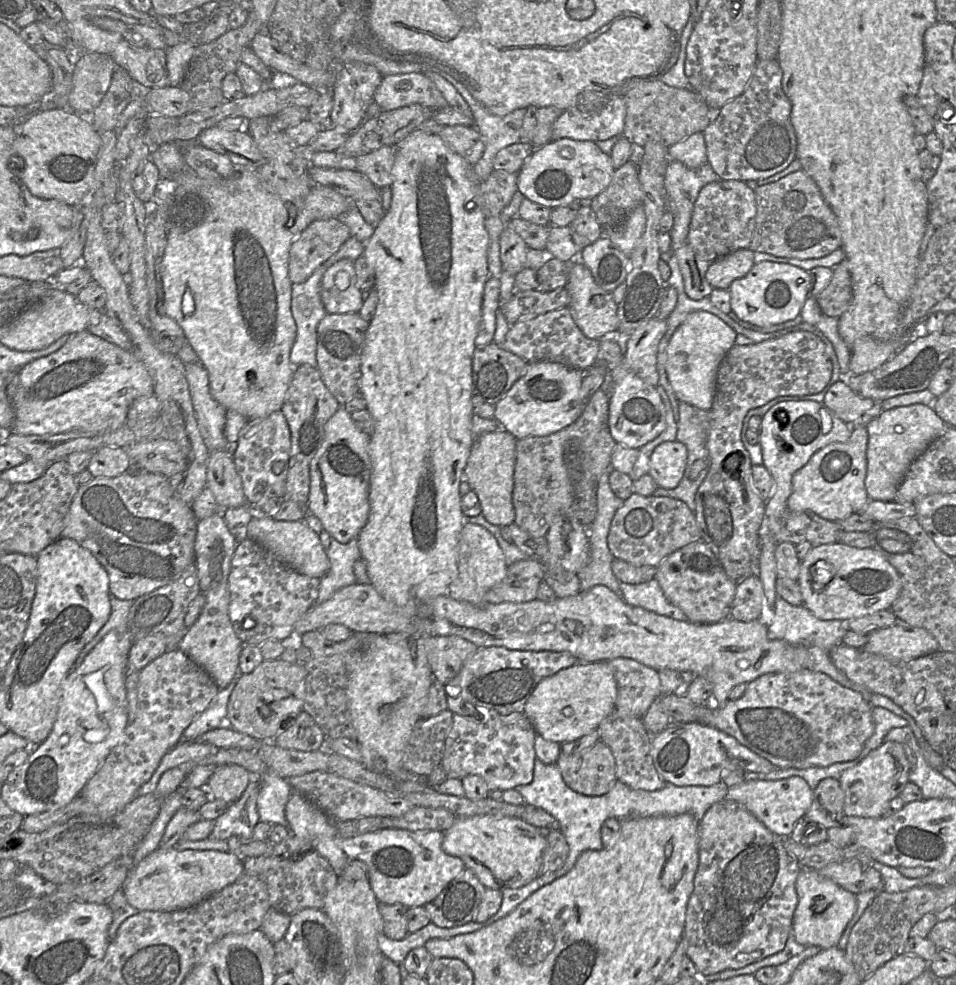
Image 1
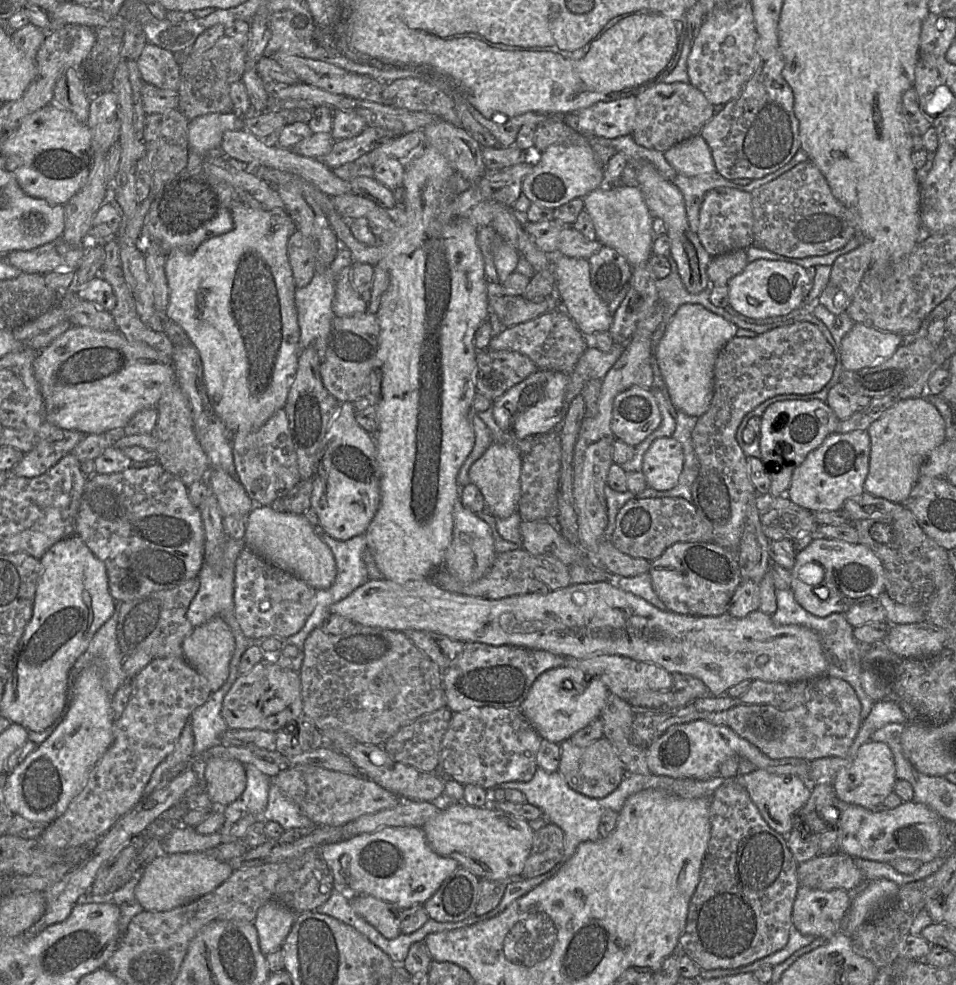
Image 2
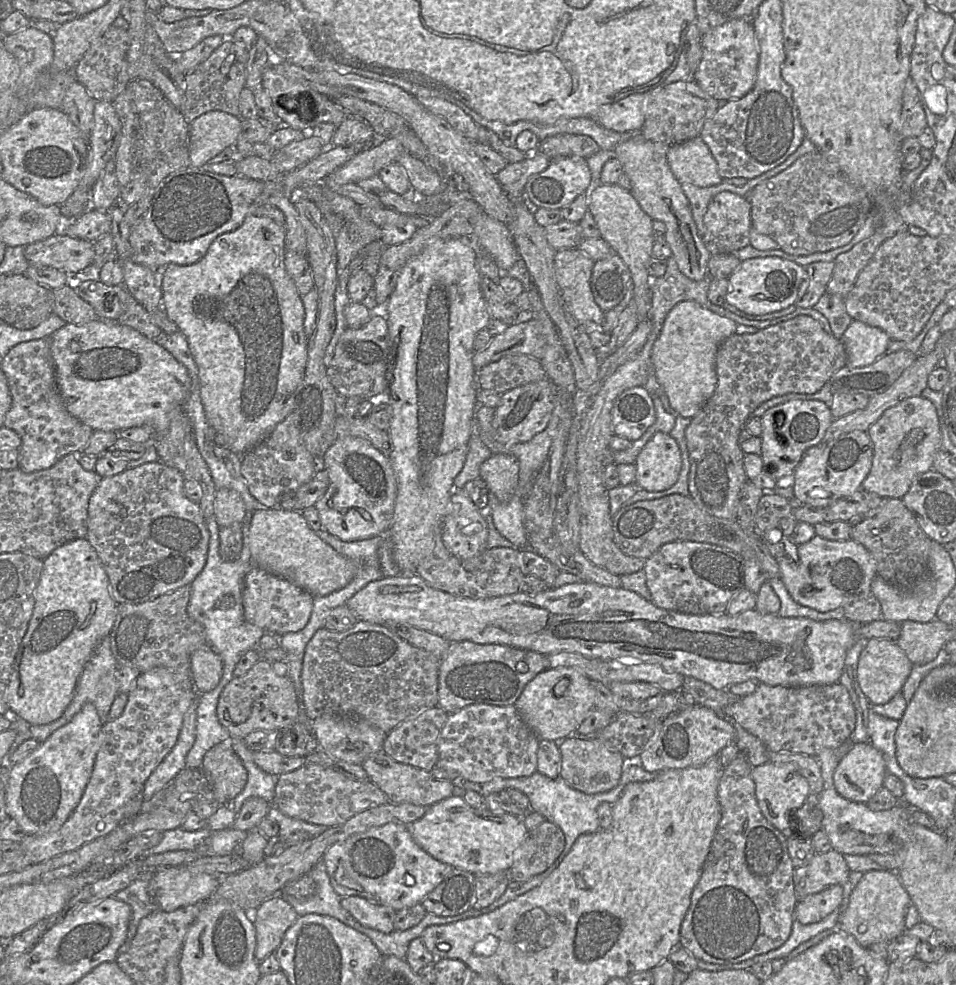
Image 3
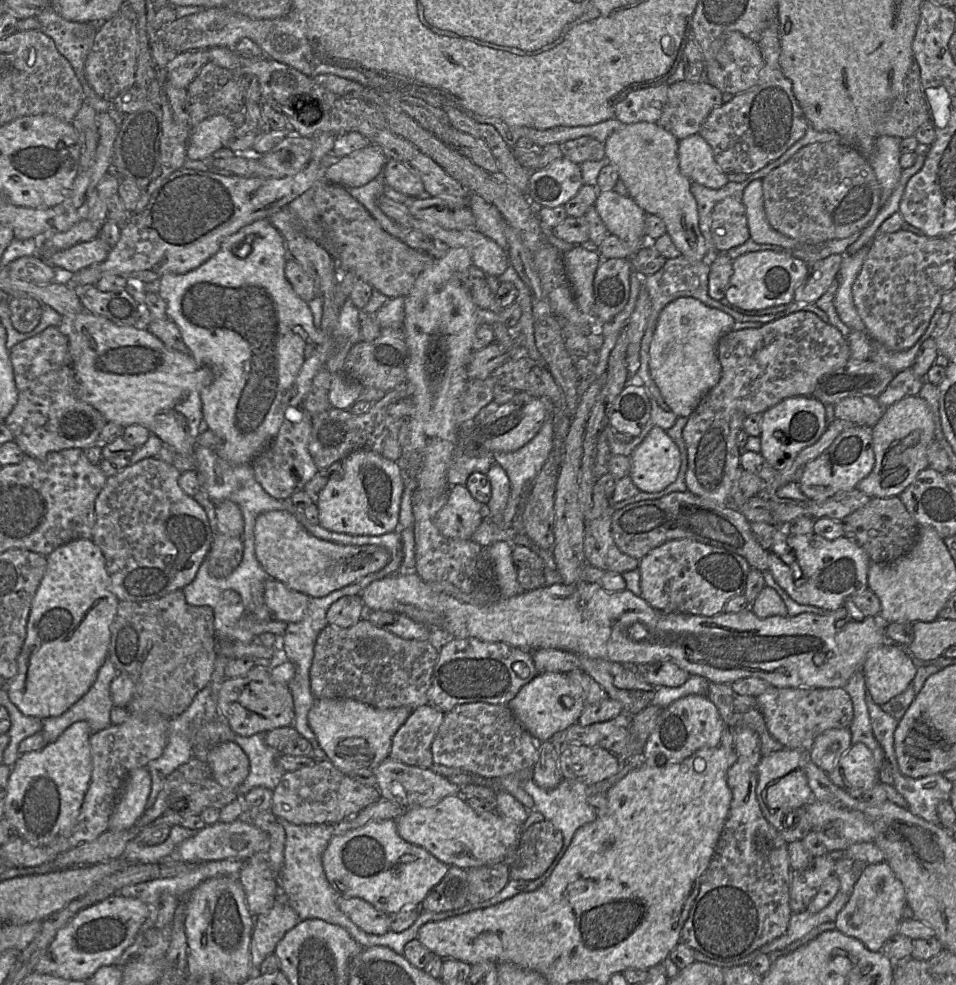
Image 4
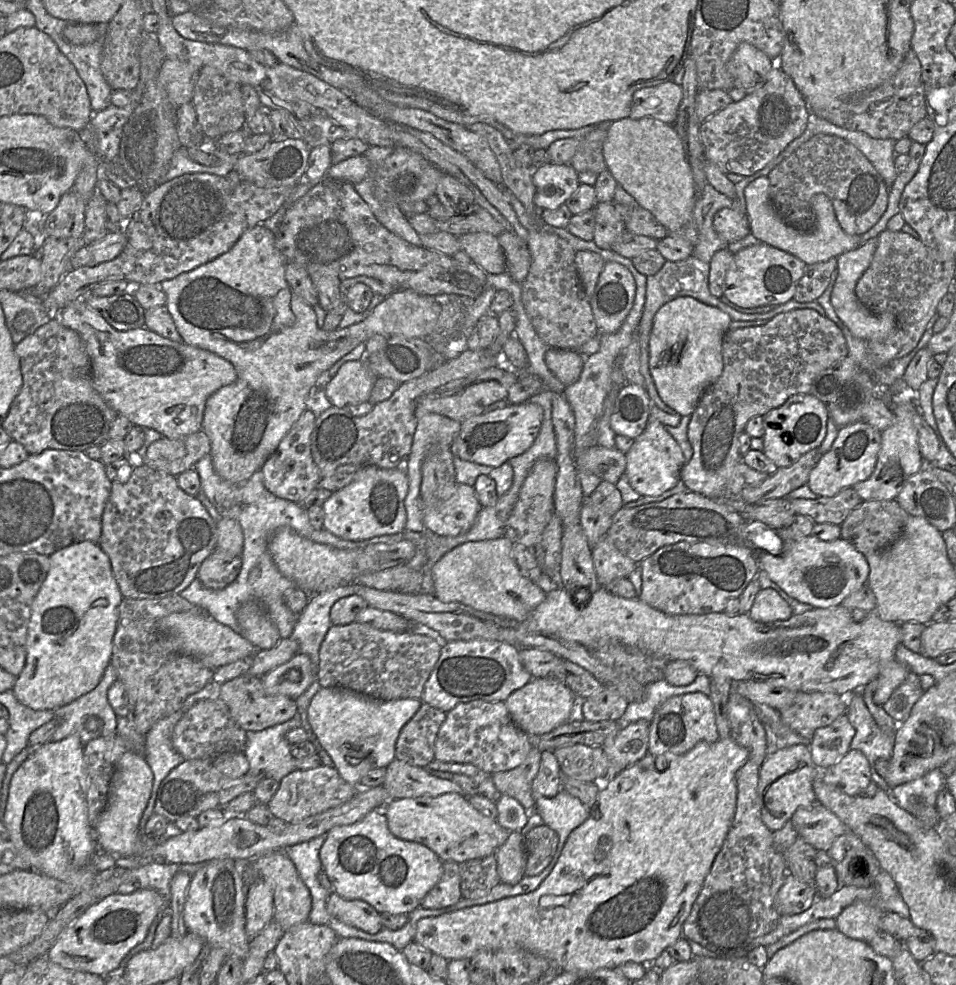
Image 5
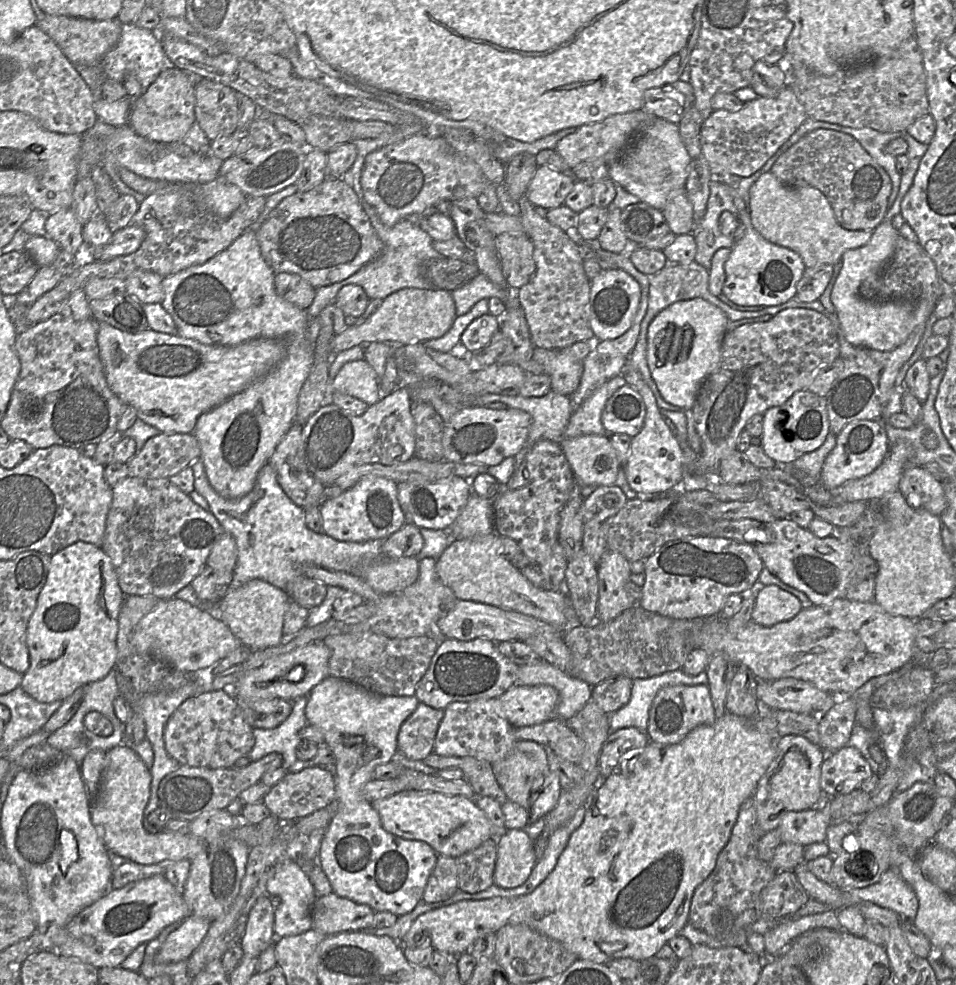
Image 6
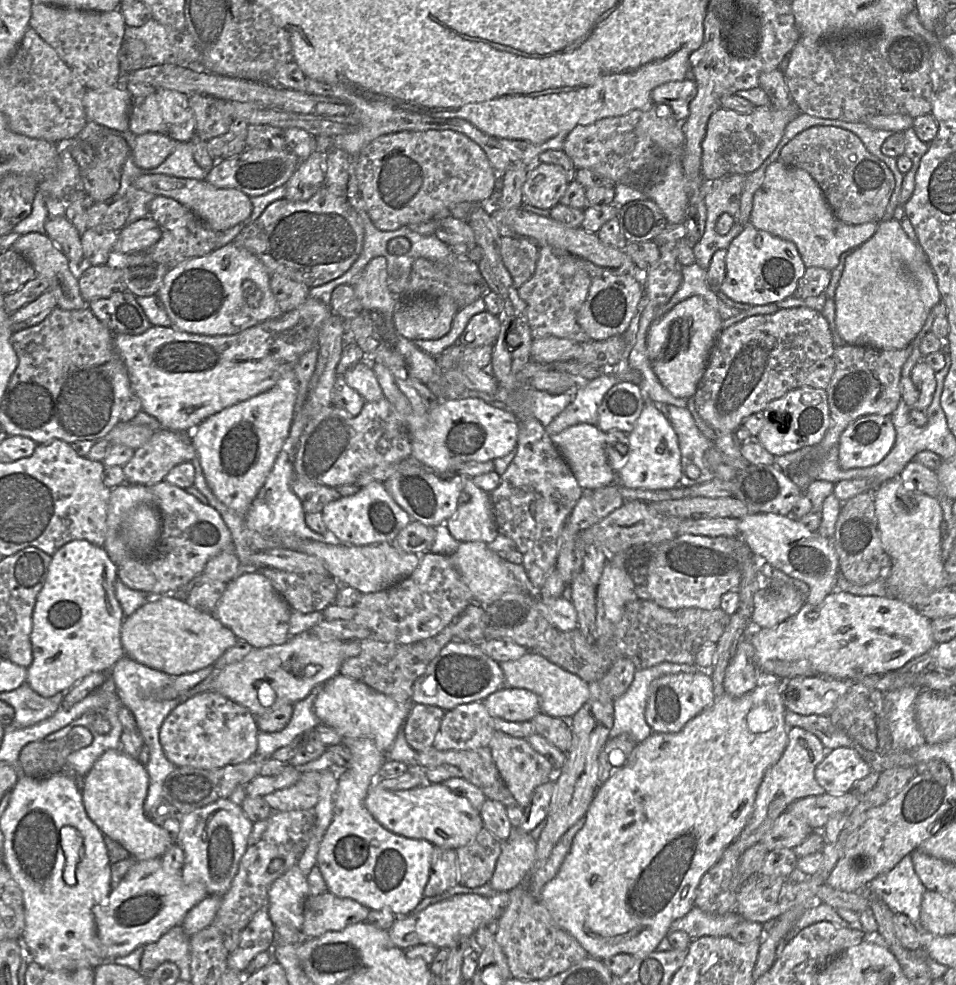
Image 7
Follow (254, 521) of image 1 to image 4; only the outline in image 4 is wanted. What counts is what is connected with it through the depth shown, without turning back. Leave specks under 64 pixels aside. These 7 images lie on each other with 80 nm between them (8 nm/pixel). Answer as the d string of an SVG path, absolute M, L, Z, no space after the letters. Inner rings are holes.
M288 510L260 514L256 518L254 536L256 558L269 577L310 598L324 597L348 586L384 568L391 559L390 552L381 546L341 545L316 538Z

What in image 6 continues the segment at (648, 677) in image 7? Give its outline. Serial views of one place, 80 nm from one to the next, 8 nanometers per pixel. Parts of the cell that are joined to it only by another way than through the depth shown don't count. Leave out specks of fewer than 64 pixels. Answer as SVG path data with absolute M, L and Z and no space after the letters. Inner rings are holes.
M680 668L658 676L633 680L628 703L610 714L610 732L635 727L647 733L649 712L656 695L662 688L672 685L708 685L708 675L702 671L696 676L690 676Z

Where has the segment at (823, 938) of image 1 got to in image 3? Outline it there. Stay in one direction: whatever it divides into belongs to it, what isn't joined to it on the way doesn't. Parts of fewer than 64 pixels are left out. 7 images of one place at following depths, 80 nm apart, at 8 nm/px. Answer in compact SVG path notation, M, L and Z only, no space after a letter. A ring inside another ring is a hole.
M839 884L808 895L797 902L794 918L804 925L819 922L841 906L842 895L842 885Z

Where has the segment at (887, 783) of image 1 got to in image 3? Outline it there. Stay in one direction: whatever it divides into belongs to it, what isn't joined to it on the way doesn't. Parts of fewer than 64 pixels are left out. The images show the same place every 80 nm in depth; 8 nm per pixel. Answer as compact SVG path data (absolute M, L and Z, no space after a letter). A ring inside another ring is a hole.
M869 742L856 743L835 768L834 787L843 798L865 804L883 786L886 772L881 752Z

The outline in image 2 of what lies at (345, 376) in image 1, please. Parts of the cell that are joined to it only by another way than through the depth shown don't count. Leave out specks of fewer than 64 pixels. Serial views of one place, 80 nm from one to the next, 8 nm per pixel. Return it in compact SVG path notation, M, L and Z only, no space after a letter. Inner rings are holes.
M376 314L335 316L332 320L325 355L320 364L320 374L324 387L339 403L353 403L359 398L370 397L372 373L378 368L376 355L379 333Z

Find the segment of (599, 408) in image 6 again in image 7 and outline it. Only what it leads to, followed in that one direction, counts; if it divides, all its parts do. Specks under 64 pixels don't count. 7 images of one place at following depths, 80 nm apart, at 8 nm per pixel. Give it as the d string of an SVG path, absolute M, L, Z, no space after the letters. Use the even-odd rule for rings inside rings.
M615 373L602 374L585 386L575 388L572 401L544 427L545 431L554 435L579 423L596 425L597 411L603 397L619 381Z

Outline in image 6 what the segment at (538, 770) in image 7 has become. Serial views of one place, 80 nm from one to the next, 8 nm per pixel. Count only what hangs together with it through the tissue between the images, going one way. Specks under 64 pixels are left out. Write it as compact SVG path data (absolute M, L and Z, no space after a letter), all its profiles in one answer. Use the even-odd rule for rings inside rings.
M517 740L512 750L492 763L494 776L507 799L527 809L531 790L549 769L547 748L529 740Z

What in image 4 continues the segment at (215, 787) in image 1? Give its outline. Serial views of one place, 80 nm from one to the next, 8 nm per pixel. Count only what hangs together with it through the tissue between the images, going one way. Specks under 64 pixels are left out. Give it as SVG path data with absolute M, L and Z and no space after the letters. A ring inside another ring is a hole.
M232 741L213 746L206 755L213 778L223 787L237 788L247 778L249 759L244 751Z

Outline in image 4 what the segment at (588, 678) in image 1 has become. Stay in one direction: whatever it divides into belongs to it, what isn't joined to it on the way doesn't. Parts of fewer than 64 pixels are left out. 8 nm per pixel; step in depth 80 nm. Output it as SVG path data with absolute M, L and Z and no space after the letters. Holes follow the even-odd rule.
M539 673L523 686L507 706L517 721L538 742L549 741L552 736L578 722L586 705L583 690L573 682L568 673Z

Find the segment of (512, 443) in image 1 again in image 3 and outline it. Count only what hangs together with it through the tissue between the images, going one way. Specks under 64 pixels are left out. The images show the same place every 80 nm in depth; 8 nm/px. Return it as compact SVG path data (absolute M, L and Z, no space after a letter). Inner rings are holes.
M493 453L479 469L489 493L501 502L508 502L518 492L518 473L517 460L505 453Z

